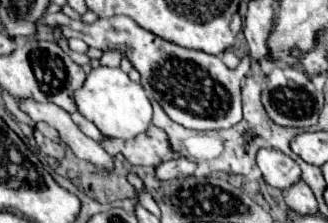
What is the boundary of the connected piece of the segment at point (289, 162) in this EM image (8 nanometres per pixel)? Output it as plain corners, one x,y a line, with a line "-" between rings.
259,149
257,165
263,173
263,179
279,189
285,189
301,177
301,169
297,167
297,163
277,149

